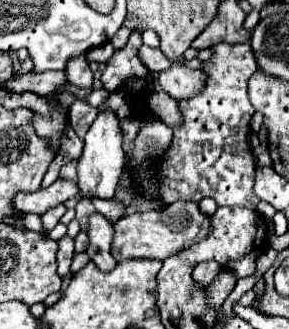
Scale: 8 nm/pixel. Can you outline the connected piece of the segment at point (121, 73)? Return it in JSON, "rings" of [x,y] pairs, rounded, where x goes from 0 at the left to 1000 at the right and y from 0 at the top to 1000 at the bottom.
{"rings":[[[467,94],[446,131],[419,155],[398,155],[391,173],[370,185],[370,210],[349,228],[363,271],[405,277],[419,258],[433,258],[439,240],[453,234],[495,240],[509,228],[509,204],[474,173],[481,143],[488,143],[488,100]]]}

